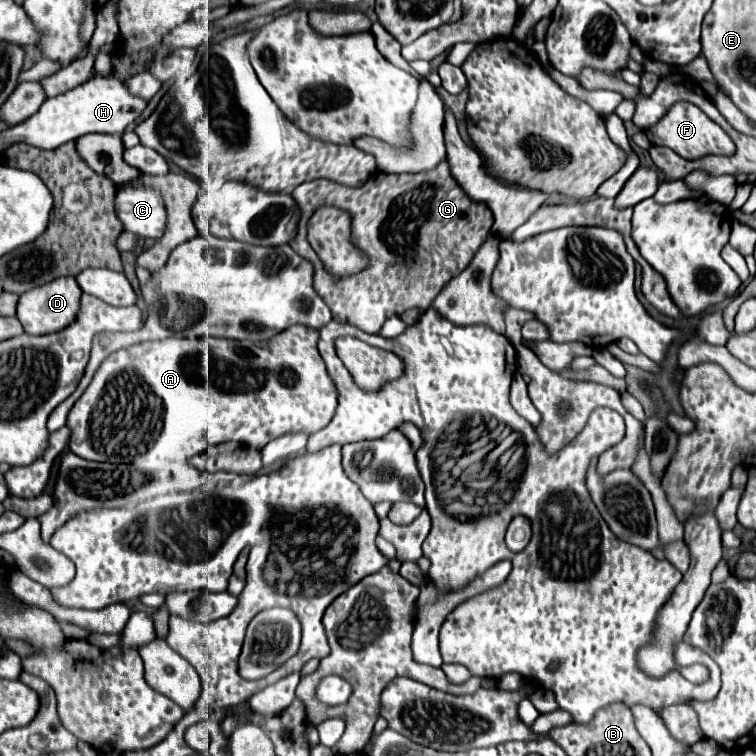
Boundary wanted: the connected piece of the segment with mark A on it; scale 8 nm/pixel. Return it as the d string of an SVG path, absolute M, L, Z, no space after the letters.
M293 325L275 335L275 339L259 343L217 337L163 339L111 353L69 413L67 425L73 431L69 449L89 461L135 463L135 467L139 467L139 457L185 461L191 447L199 451L199 447L207 447L207 443L237 441L261 449L285 433L315 433L333 419L339 395L317 351L317 339L317 329Z

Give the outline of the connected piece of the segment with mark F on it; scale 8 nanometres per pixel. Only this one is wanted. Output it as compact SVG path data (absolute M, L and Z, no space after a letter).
M687 101L675 103L667 111L667 115L657 125L649 127L645 133L653 145L671 147L675 153L679 153L685 159L699 159L707 153L717 153L717 155L733 155L735 153L733 139L715 121L711 121L699 107L695 107Z

